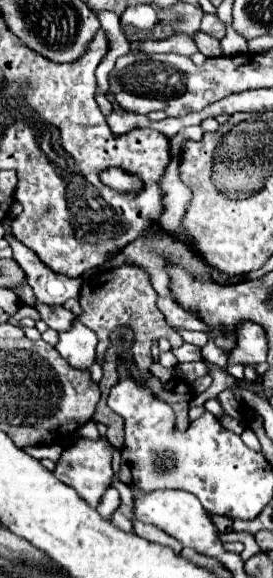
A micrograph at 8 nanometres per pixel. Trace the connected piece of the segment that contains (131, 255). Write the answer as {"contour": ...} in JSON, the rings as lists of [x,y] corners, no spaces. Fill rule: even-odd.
{"contour":[[[167,234],[147,236],[147,238],[143,236],[143,238],[139,238],[139,240],[131,242],[131,244],[113,260],[113,268],[123,266],[123,264],[133,264],[133,266],[139,264],[139,266],[143,266],[143,268],[147,270],[147,274],[149,274],[149,278],[151,278],[151,286],[155,288],[155,292],[157,292],[159,296],[169,296],[169,276],[167,276],[167,272],[165,272],[167,260],[171,260],[173,264],[181,264],[181,266],[185,266],[185,268],[189,268],[189,270],[201,274],[201,278],[205,278],[205,280],[211,278],[209,266],[207,266],[203,260],[199,260],[199,256],[197,256],[189,246],[185,246],[183,242],[175,240],[171,234],[169,234],[169,236],[167,236]]]}

